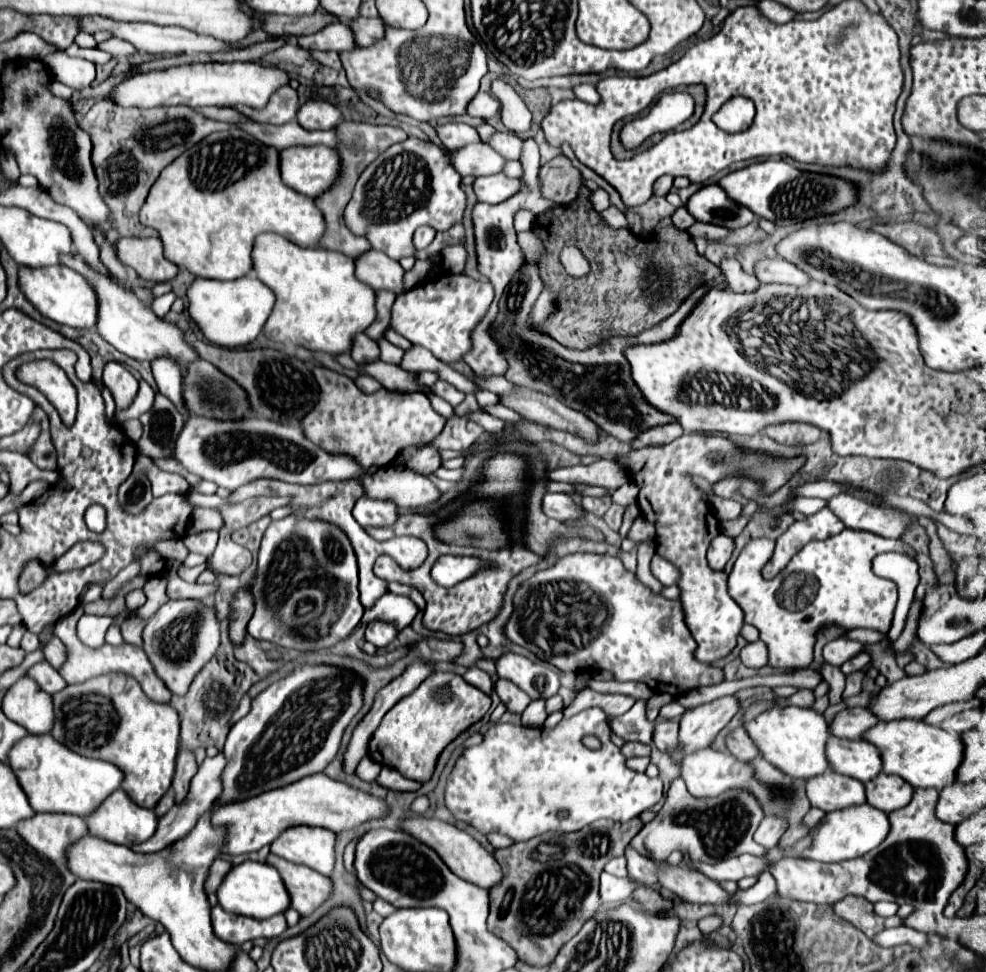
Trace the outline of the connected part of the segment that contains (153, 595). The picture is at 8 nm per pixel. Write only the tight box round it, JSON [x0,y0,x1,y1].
[135,577,169,619]

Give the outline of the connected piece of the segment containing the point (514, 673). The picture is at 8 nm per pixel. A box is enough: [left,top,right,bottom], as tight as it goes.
[497,653,559,699]

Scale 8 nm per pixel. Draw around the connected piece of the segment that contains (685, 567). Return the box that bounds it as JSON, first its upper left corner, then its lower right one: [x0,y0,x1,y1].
[623,435,803,663]

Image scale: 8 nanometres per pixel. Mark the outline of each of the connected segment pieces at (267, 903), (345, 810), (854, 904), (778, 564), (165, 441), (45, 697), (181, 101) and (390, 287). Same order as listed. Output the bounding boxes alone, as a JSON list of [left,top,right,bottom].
[[217,861,291,919],[211,773,391,855],[831,895,901,937],[763,507,843,579],[139,393,183,459],[3,677,55,735],[113,63,289,109],[355,249,405,295]]

